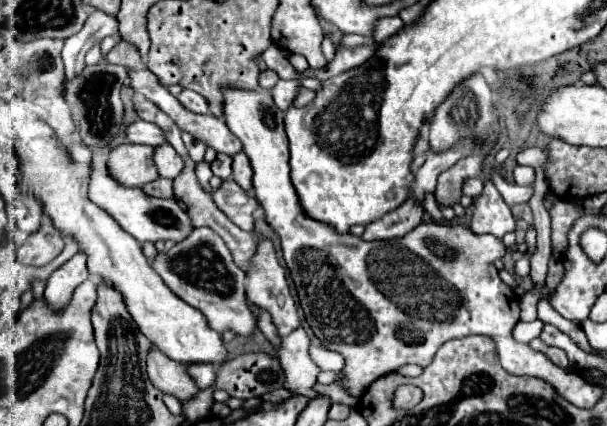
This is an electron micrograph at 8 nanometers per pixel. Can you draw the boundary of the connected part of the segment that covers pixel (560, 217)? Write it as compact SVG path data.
M558 201L552 209L550 209L550 217L552 217L552 245L554 245L554 253L564 253L568 247L568 231L572 229L574 221L580 219L584 215L582 207L576 207L572 203L562 203Z

